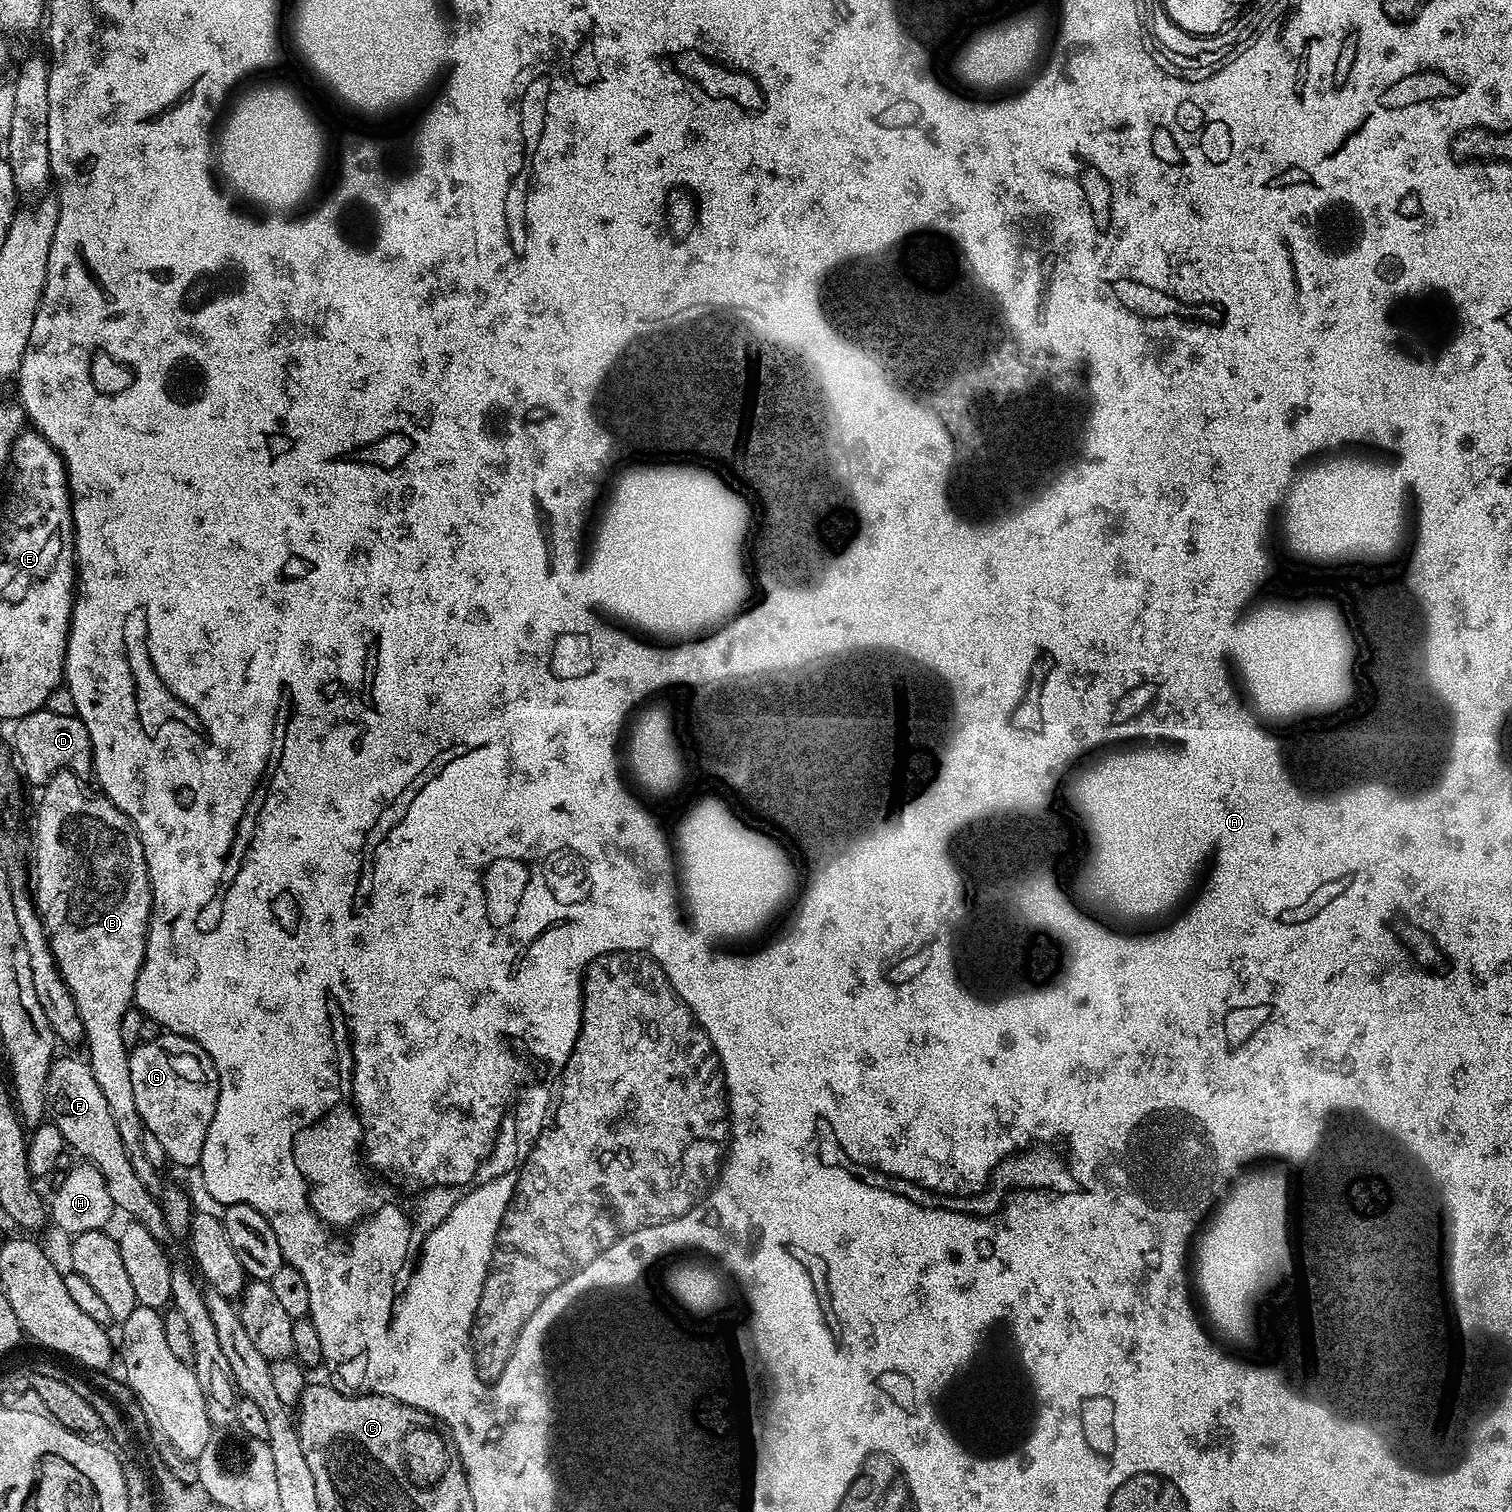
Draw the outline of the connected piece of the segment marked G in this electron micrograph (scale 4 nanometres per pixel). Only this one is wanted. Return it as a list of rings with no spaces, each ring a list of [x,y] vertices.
[[[163,1034],[152,1042],[139,1043],[128,1053],[130,1058],[130,1082],[134,1086],[134,1102],[144,1123],[144,1131],[154,1134],[162,1146],[165,1157],[184,1168],[195,1169],[202,1158],[202,1146],[206,1146],[206,1134],[210,1122],[214,1122],[214,1110],[218,1106],[220,1079],[218,1070],[206,1050],[188,1036]]]

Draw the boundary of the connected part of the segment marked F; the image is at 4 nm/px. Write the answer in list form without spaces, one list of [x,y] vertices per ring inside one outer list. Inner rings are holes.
[[[72,1056],[56,1058],[46,1078],[45,1106],[47,1119],[62,1134],[65,1145],[69,1149],[76,1148],[77,1157],[95,1166],[106,1178],[106,1190],[110,1190],[110,1198],[117,1209],[129,1212],[131,1219],[140,1223],[165,1246],[173,1243],[172,1231],[164,1221],[164,1209],[161,1201],[142,1186],[138,1174],[134,1174],[134,1166],[130,1166],[130,1158],[126,1154],[126,1146],[122,1146],[122,1137],[118,1134],[118,1126],[110,1114],[110,1106],[106,1106],[106,1098],[102,1090],[98,1090],[98,1082],[94,1082],[94,1074],[83,1059],[75,1060]]]

